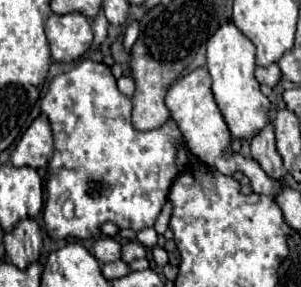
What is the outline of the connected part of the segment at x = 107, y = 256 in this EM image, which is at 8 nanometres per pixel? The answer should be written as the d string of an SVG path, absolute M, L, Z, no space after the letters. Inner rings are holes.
M100 237L96 239L94 247L92 247L92 255L98 259L98 263L112 263L120 259L120 241L114 237Z

